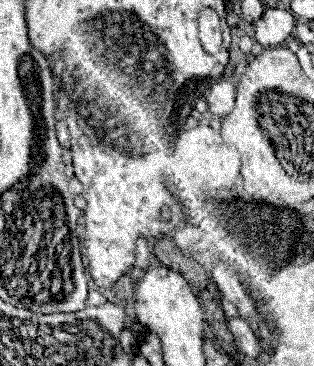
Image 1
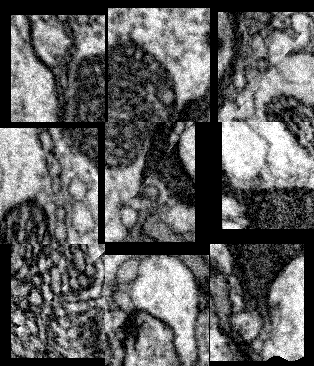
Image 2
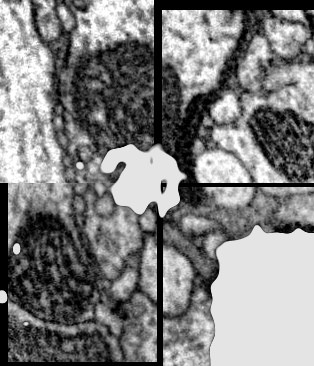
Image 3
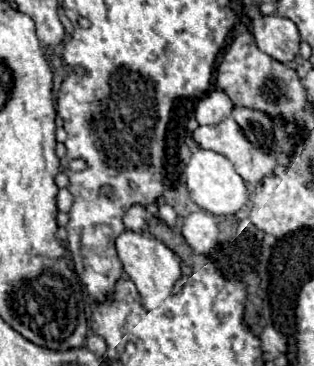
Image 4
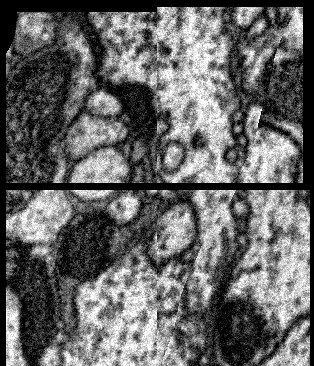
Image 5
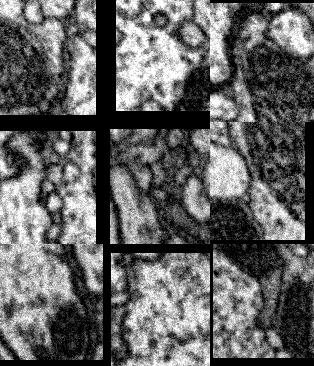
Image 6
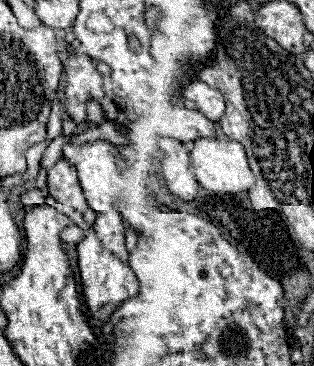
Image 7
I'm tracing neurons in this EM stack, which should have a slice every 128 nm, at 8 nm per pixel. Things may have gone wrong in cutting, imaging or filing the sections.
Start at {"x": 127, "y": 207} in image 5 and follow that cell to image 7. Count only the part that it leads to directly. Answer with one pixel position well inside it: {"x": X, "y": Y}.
{"x": 177, "y": 157}

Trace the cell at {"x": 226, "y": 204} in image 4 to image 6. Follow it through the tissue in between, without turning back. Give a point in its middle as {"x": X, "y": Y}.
{"x": 220, "y": 173}

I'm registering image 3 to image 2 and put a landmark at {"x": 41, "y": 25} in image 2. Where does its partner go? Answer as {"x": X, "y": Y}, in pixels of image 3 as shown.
{"x": 34, "y": 3}

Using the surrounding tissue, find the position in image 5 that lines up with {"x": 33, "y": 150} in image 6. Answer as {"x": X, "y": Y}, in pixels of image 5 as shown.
{"x": 255, "y": 159}

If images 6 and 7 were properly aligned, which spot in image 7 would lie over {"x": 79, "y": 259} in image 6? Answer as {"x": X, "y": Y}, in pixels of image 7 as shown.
{"x": 93, "y": 273}

